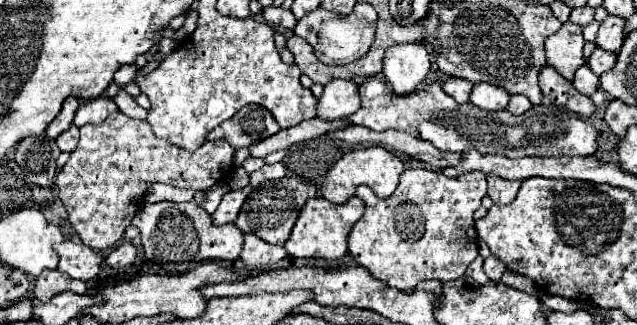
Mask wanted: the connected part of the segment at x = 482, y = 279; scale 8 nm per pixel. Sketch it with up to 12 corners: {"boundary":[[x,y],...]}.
{"boundary":[[477,256],[467,272],[479,284],[491,282],[483,272],[483,258]]}

